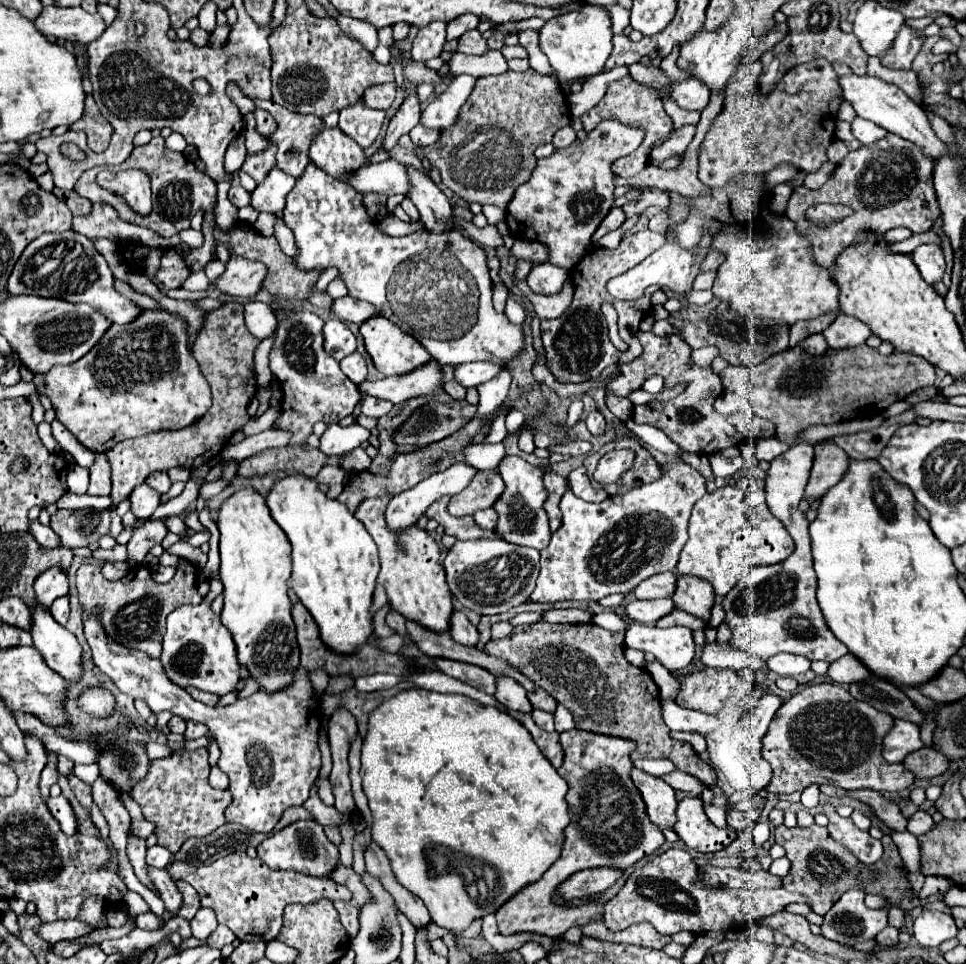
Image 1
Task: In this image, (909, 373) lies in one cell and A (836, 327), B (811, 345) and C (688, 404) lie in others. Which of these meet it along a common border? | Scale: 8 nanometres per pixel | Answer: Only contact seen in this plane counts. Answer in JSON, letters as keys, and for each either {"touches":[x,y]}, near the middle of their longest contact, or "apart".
{"A":{"touches":[847,347]},"B":{"touches":[810,353]},"C":{"touches":[768,420]}}

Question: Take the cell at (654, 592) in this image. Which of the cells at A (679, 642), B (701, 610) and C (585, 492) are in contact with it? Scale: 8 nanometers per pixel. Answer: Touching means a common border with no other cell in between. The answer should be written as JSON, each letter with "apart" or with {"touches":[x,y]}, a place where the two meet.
{"A":"apart","B":{"touches":[675,585]},"C":"apart"}

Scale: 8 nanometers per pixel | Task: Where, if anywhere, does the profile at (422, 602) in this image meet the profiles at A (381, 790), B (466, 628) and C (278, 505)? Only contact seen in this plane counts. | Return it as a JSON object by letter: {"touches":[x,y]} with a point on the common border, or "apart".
{"A":"apart","B":{"touches":[450,620]},"C":{"touches":[374,542]}}

